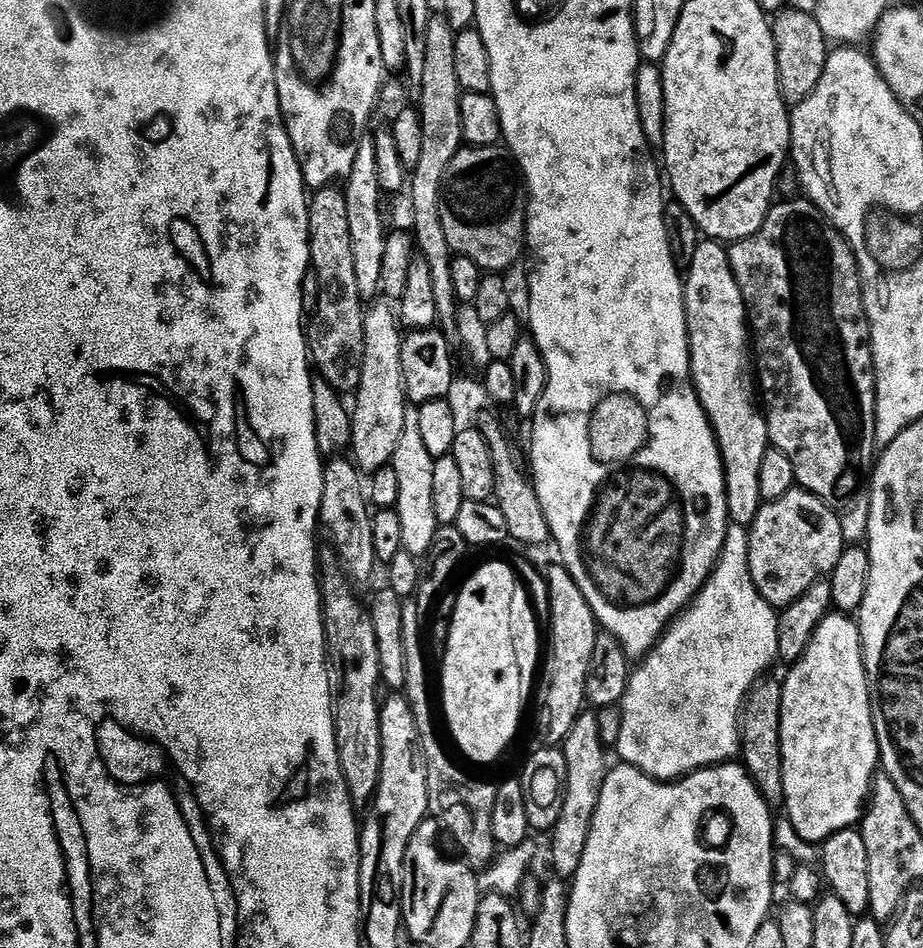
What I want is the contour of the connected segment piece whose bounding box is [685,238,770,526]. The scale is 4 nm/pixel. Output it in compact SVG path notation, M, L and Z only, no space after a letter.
M701 239L701 244L692 252L692 261L686 268L685 304L688 310L688 341L692 347L692 375L696 391L703 402L704 410L716 431L724 457L725 479L728 482L728 510L733 525L751 526L760 513L760 483L758 473L762 471L762 458L770 447L768 421L764 419L758 403L758 380L754 375L754 360L750 355L750 321L748 305L734 278L730 266L728 248L723 243Z

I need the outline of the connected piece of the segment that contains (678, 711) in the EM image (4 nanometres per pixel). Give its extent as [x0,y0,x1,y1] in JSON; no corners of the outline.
[618,551,780,778]

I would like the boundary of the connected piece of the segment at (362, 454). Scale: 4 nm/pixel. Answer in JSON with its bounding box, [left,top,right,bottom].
[351,303,409,474]

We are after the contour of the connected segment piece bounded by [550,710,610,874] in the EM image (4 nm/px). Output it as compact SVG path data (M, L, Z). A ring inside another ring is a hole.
M595 711L581 712L574 722L574 730L562 741L566 754L566 766L570 769L566 786L566 802L562 802L562 814L555 827L551 829L552 860L560 872L575 873L580 865L582 854L586 850L586 842L590 838L590 826L594 822L594 810L598 806L598 798L602 794L602 786L608 777L610 761L604 751L606 745L600 733L600 718Z

